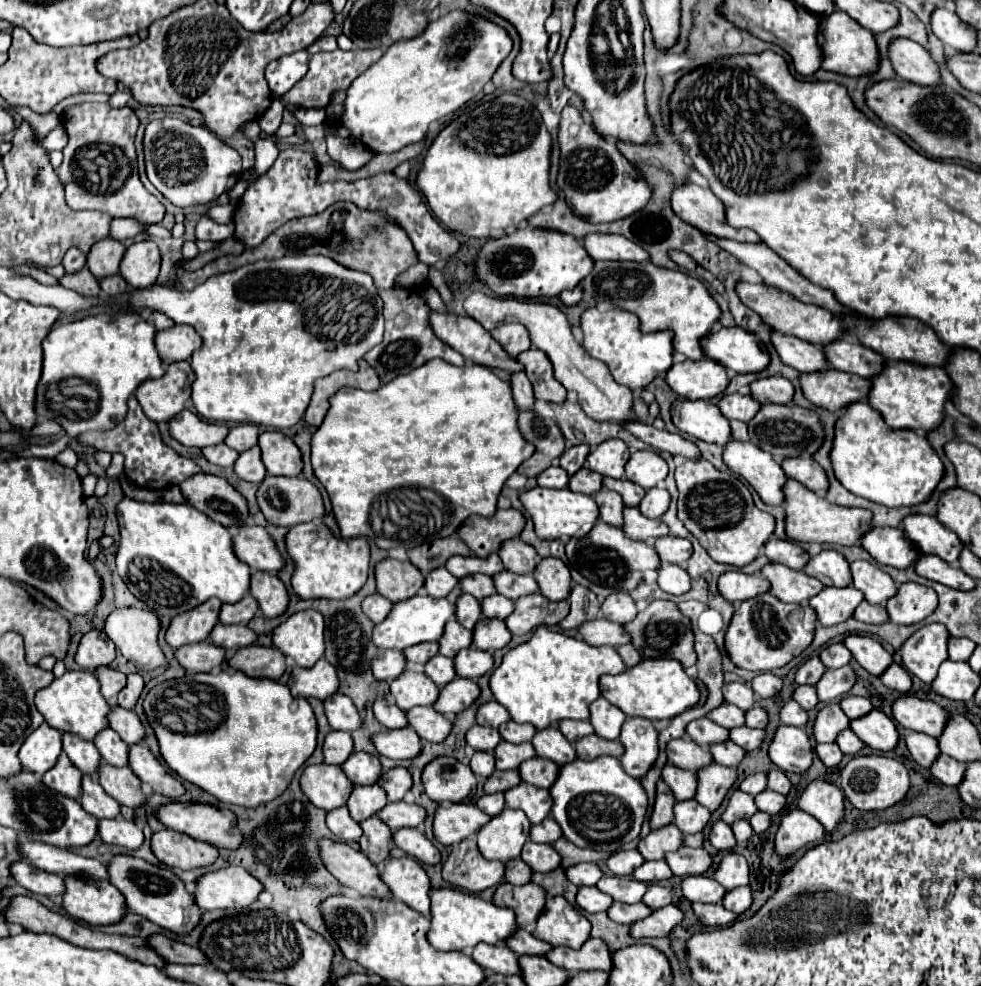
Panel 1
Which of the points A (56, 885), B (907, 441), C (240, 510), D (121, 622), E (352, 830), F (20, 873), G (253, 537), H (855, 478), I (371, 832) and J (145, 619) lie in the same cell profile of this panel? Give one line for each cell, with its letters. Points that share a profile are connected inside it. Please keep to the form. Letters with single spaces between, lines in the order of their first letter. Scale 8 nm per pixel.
A F
B H
C
D J
E
G
I

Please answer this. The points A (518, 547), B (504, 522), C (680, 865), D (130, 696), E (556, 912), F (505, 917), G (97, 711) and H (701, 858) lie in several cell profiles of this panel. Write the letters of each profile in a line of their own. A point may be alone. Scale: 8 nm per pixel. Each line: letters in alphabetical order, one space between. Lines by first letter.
A
B
C H
D
E
F
G

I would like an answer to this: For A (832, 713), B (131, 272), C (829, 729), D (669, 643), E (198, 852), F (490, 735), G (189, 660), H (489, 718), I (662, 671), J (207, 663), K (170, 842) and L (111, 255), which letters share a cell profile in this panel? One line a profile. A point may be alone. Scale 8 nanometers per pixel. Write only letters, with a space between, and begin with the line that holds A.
A C
B
D
E K
F
G J
H
I
L

